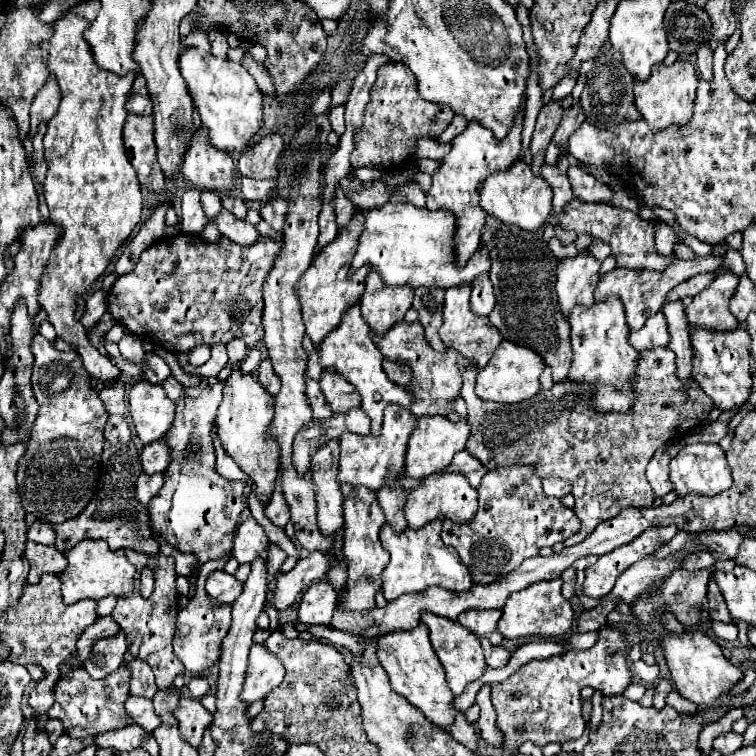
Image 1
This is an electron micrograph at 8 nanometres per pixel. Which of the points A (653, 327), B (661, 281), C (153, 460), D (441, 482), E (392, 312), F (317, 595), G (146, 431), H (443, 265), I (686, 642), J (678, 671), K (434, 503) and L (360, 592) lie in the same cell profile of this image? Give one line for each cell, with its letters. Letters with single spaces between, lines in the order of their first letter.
A
B
C
D K
E
F
G
H
I J
L

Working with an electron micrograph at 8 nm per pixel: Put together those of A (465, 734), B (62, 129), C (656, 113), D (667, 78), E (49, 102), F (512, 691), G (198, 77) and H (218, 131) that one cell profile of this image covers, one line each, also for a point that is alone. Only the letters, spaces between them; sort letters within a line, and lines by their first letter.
A
B
C D
E
F
G H

